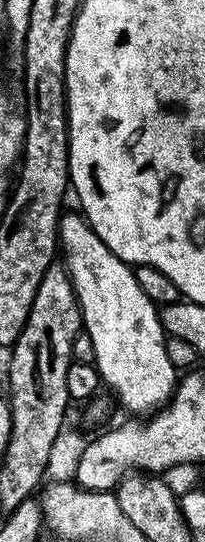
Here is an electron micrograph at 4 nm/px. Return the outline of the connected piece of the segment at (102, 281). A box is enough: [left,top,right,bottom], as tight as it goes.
[59,210,179,414]

